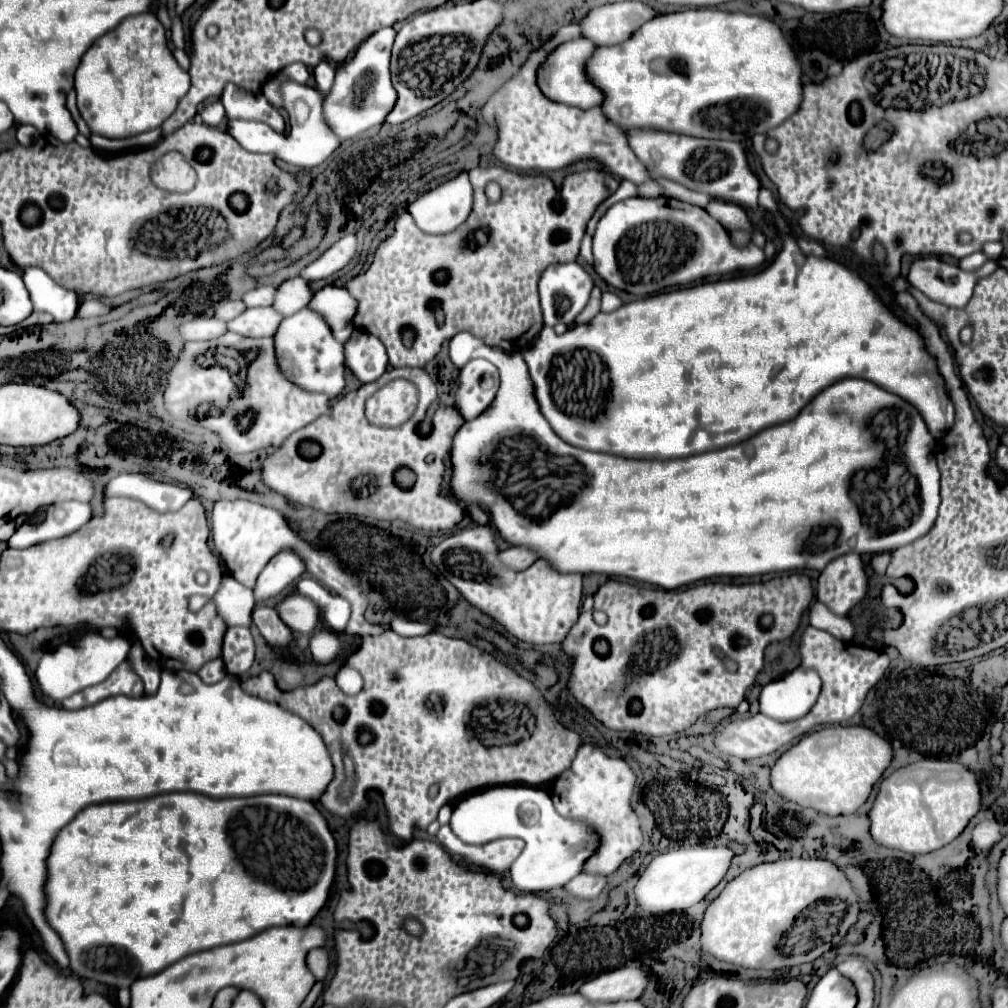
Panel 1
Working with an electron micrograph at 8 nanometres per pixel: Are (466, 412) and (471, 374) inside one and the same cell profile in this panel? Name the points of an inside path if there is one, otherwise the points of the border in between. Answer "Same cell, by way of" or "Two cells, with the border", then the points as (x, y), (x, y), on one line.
Same cell, by way of (463, 395)

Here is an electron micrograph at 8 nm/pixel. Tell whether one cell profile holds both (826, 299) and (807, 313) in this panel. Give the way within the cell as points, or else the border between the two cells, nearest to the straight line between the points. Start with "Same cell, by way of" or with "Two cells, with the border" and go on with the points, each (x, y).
Same cell, by way of (816, 304)

